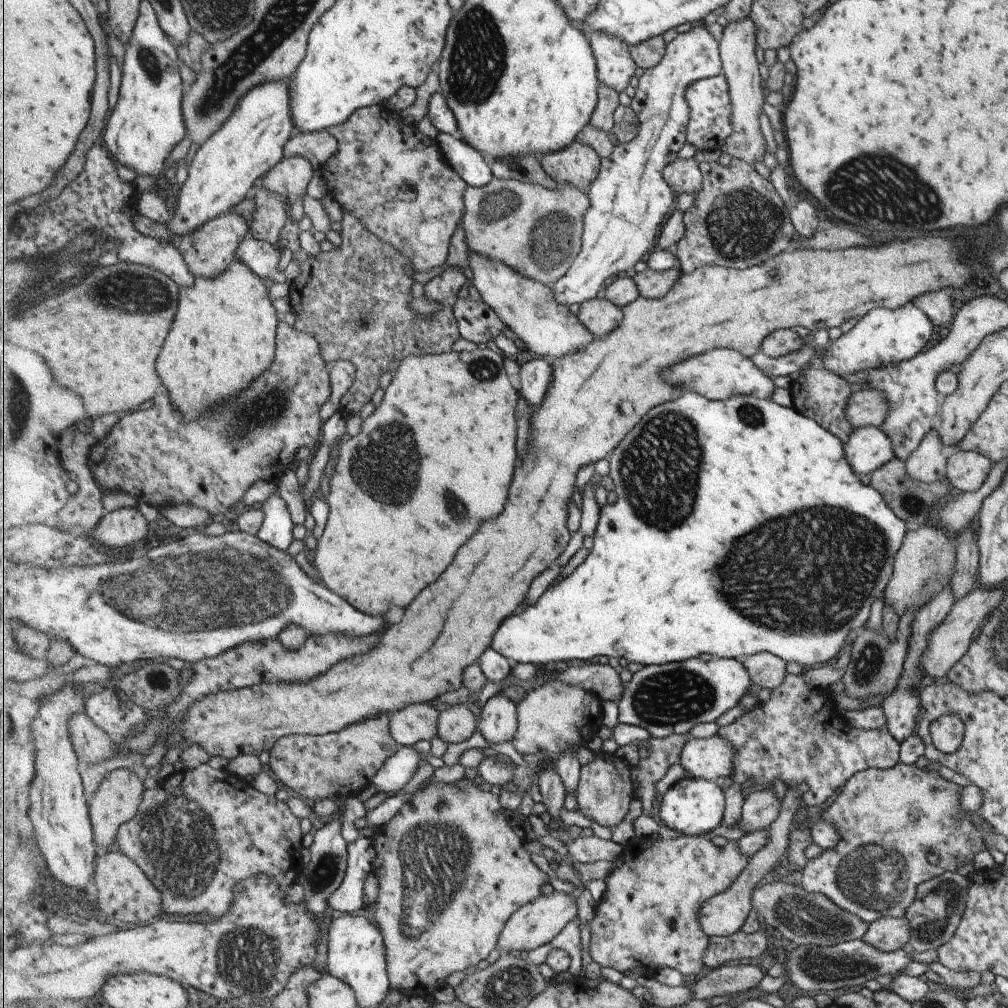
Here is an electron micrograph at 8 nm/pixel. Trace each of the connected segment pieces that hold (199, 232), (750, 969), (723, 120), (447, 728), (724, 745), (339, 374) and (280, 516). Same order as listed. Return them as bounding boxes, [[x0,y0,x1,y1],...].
[[131,212,251,280],[692,961,763,999],[686,75,733,151],[438,704,477,744],[680,737,738,781],[321,360,357,420],[258,492,296,552]]

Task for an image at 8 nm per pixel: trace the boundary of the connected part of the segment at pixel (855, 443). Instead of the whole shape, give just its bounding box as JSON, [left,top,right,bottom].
[842,425,894,477]

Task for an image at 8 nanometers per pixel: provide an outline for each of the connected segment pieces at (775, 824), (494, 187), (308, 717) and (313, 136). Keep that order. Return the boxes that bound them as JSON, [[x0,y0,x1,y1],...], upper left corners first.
[[699,782,808,937],[461,178,591,287],[118,236,973,760],[284,131,338,169]]

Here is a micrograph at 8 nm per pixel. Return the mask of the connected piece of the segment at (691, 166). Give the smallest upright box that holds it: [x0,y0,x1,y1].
[664,158,704,195]

